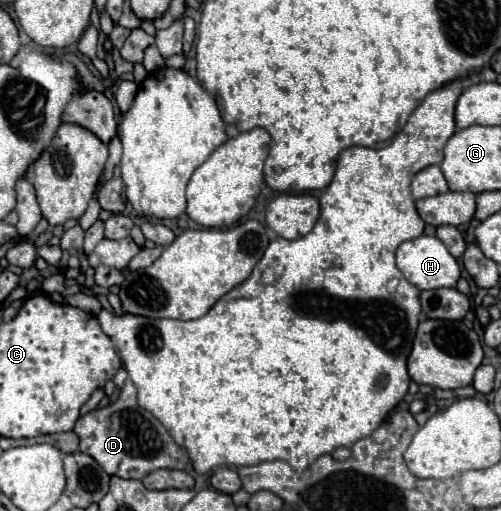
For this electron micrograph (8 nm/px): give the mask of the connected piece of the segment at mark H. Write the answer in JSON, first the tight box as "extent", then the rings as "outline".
{"extent":[396,235,460,289],"outline":[[[420,235],[404,241],[396,251],[396,265],[418,289],[456,287],[460,265],[438,237]]]}

